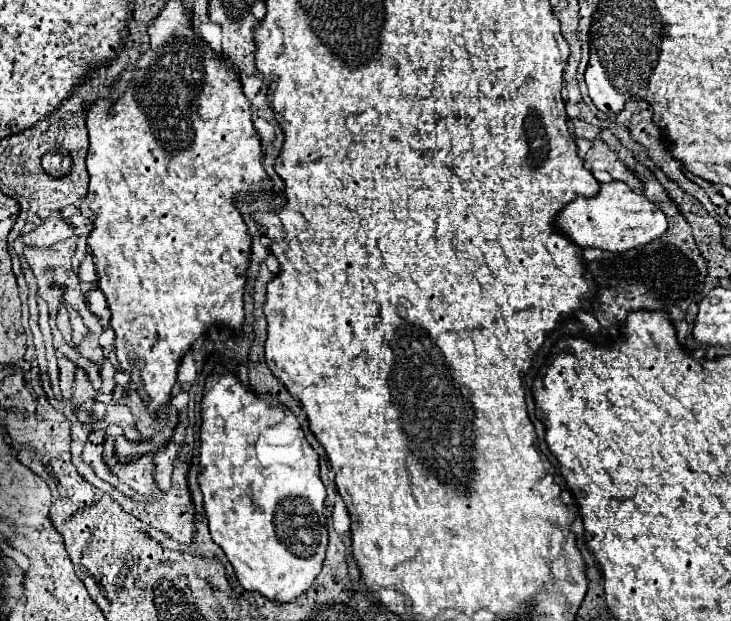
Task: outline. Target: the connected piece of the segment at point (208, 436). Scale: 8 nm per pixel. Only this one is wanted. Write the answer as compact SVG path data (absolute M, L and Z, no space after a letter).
M218 366L208 378L206 378L206 388L204 388L204 398L200 404L200 414L202 414L202 426L200 426L200 474L198 474L198 484L200 490L204 494L204 510L208 516L208 528L210 528L210 536L212 540L224 550L226 558L230 560L238 582L246 588L246 590L256 590L260 594L264 594L270 600L278 600L278 602L292 602L296 600L300 594L304 594L314 578L320 574L322 570L322 562L324 562L324 552L326 552L326 544L328 544L328 530L326 530L326 506L324 506L324 498L326 498L326 488L318 476L318 454L316 450L308 444L296 416L292 414L290 408L282 406L278 402L278 398L272 392L264 392L264 394L256 394L254 390L248 390L244 384L240 384L240 380L230 374L226 368Z

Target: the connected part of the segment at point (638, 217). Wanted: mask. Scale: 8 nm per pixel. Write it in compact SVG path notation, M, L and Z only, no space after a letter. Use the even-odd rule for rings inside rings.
M608 182L600 186L600 192L592 198L578 196L570 204L566 204L556 214L556 230L570 238L580 248L600 248L608 252L622 252L634 246L642 246L660 238L668 226L664 212L646 200L644 194L634 192L630 186L622 182Z

